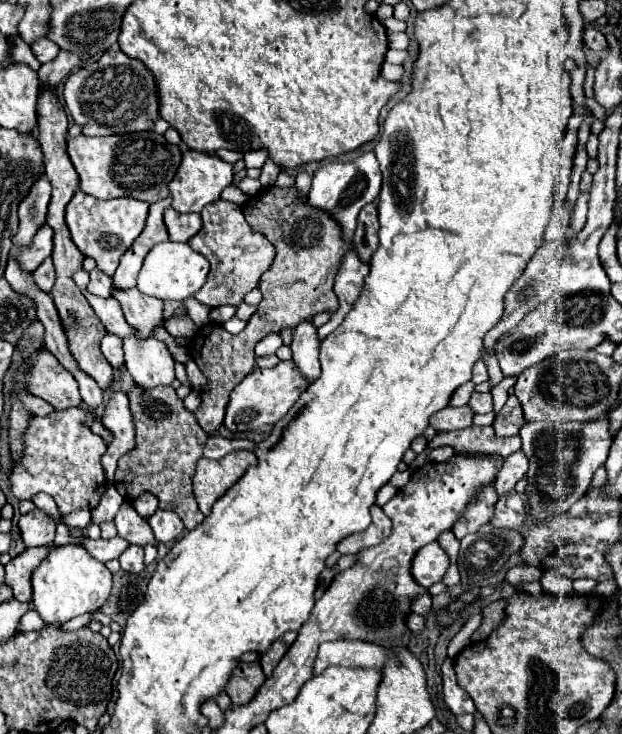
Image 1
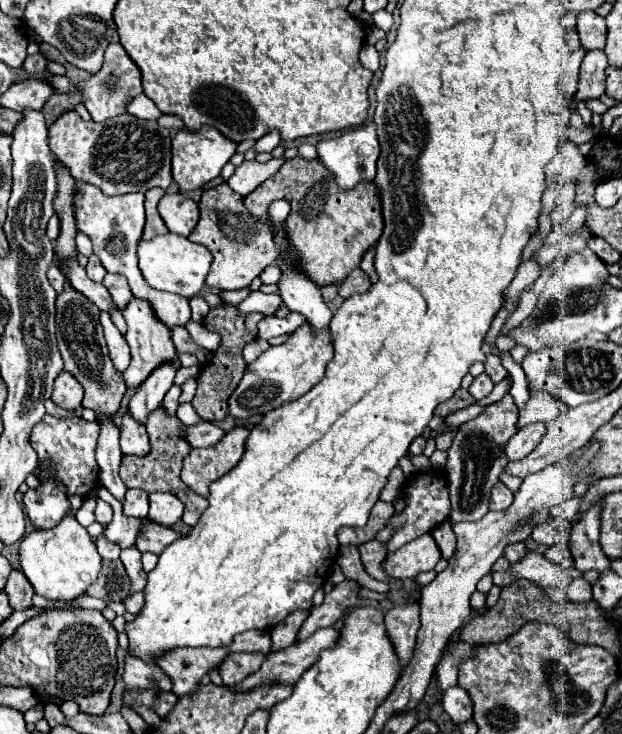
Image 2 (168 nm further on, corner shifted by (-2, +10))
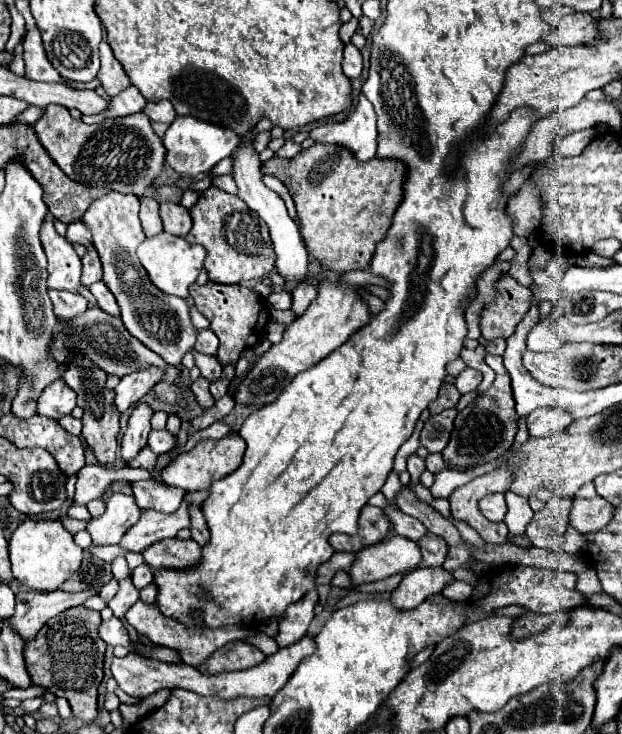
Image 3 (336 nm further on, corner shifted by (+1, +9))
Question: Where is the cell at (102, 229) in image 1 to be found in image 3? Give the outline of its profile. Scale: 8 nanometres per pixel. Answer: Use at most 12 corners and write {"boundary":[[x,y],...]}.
{"boundary":[[109,191],[83,223],[125,329],[169,365],[199,331],[137,259],[139,199]]}

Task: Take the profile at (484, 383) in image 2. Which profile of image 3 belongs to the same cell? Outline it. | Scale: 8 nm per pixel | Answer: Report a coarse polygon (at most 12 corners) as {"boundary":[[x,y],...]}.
{"boundary":[[463,369],[455,377],[459,393],[475,391],[481,383],[477,369]]}

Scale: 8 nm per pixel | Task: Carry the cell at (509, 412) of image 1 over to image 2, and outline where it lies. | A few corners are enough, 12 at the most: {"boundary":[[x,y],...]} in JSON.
{"boundary":[[506,394],[448,450],[450,522],[476,522],[504,472],[518,410]]}

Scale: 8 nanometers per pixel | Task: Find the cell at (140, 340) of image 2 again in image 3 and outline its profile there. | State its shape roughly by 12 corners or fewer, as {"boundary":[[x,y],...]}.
{"boundary":[[155,367],[125,375],[115,387],[117,411],[125,413],[161,379]]}

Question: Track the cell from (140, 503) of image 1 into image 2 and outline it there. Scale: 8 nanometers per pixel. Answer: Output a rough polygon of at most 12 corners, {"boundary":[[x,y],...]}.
{"boundary":[[128,490],[124,514],[146,518],[148,492]]}

